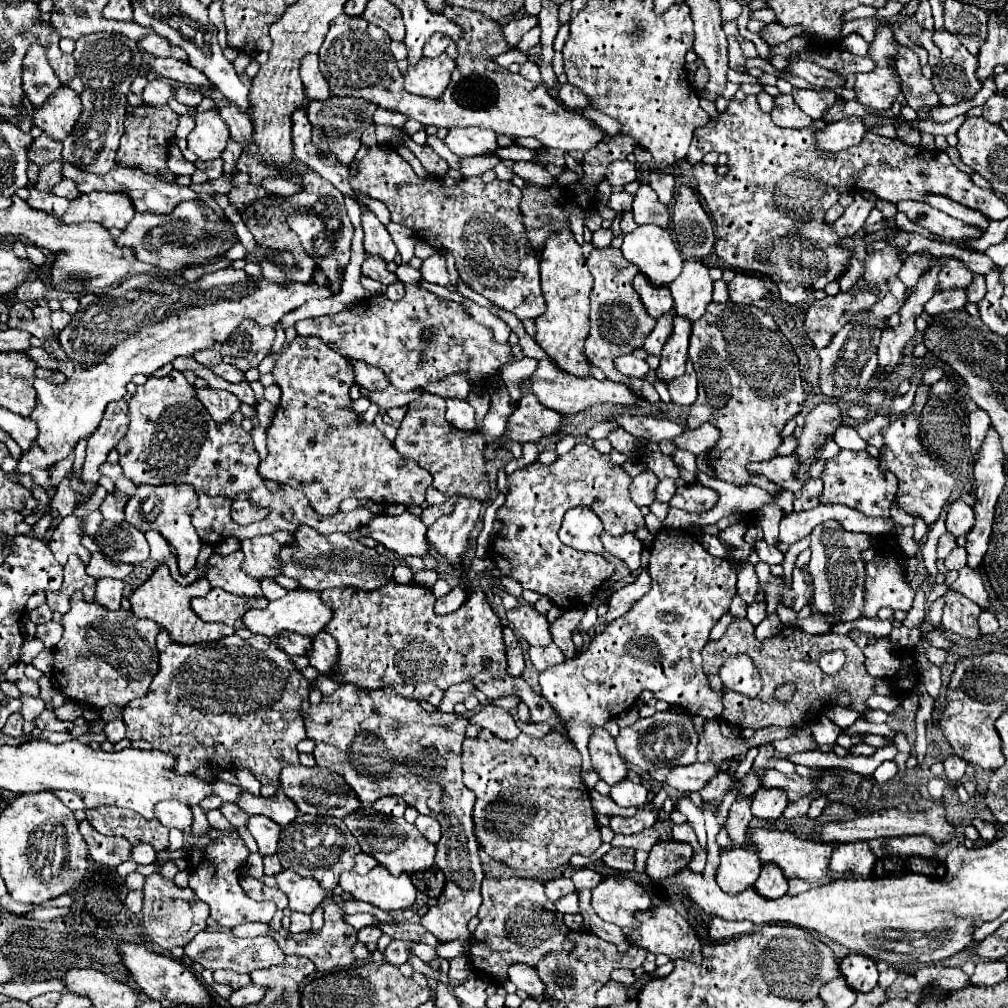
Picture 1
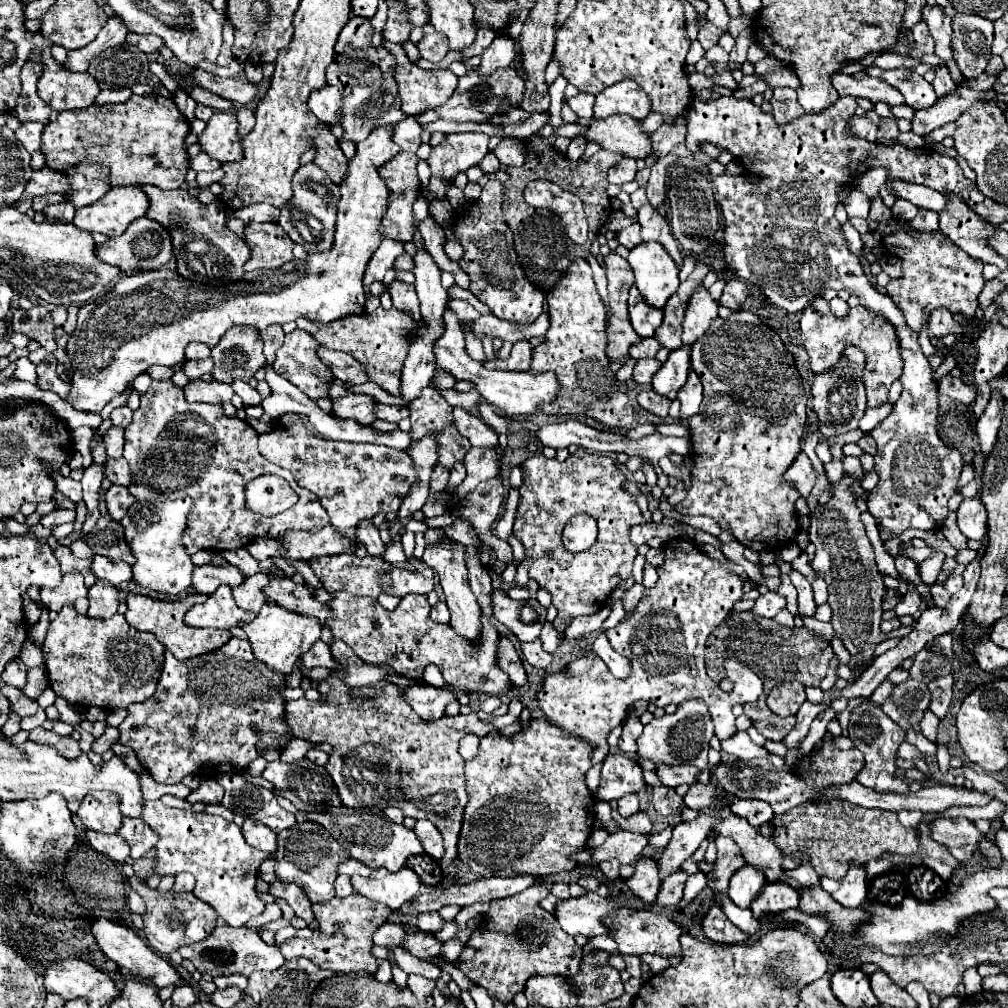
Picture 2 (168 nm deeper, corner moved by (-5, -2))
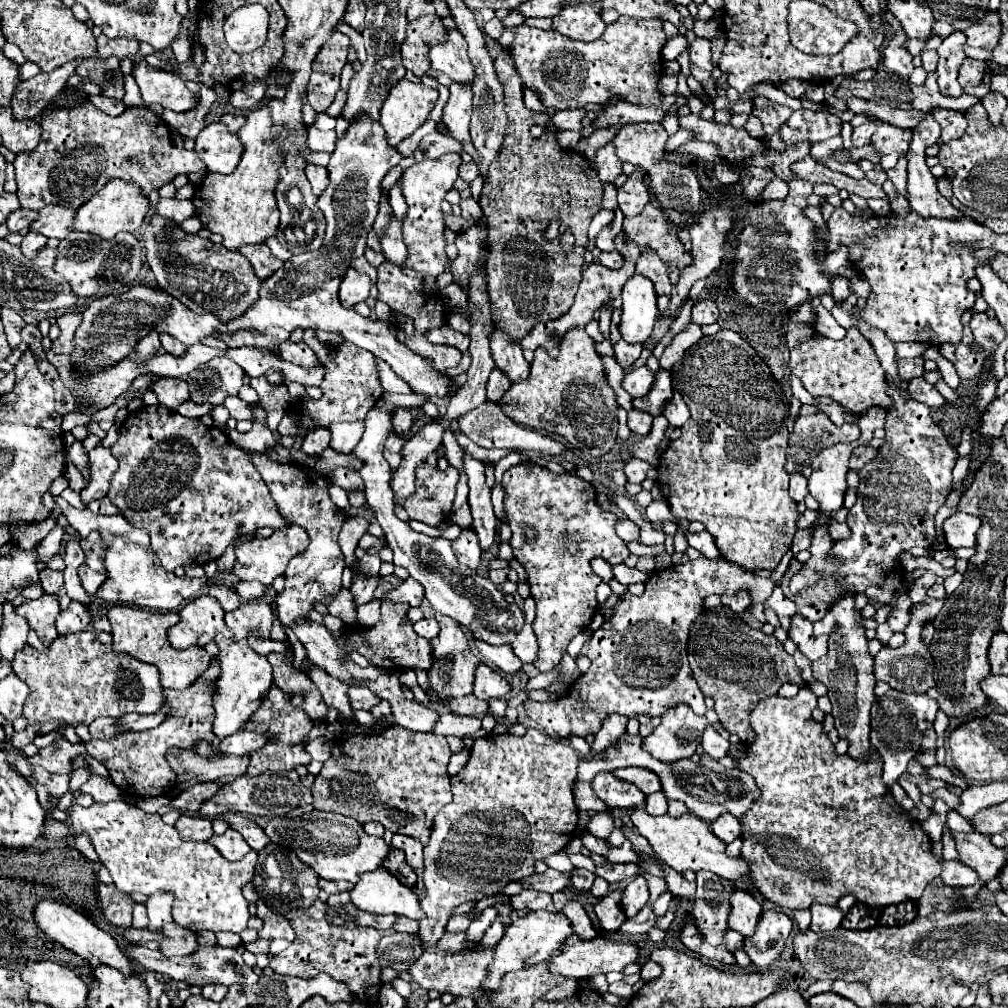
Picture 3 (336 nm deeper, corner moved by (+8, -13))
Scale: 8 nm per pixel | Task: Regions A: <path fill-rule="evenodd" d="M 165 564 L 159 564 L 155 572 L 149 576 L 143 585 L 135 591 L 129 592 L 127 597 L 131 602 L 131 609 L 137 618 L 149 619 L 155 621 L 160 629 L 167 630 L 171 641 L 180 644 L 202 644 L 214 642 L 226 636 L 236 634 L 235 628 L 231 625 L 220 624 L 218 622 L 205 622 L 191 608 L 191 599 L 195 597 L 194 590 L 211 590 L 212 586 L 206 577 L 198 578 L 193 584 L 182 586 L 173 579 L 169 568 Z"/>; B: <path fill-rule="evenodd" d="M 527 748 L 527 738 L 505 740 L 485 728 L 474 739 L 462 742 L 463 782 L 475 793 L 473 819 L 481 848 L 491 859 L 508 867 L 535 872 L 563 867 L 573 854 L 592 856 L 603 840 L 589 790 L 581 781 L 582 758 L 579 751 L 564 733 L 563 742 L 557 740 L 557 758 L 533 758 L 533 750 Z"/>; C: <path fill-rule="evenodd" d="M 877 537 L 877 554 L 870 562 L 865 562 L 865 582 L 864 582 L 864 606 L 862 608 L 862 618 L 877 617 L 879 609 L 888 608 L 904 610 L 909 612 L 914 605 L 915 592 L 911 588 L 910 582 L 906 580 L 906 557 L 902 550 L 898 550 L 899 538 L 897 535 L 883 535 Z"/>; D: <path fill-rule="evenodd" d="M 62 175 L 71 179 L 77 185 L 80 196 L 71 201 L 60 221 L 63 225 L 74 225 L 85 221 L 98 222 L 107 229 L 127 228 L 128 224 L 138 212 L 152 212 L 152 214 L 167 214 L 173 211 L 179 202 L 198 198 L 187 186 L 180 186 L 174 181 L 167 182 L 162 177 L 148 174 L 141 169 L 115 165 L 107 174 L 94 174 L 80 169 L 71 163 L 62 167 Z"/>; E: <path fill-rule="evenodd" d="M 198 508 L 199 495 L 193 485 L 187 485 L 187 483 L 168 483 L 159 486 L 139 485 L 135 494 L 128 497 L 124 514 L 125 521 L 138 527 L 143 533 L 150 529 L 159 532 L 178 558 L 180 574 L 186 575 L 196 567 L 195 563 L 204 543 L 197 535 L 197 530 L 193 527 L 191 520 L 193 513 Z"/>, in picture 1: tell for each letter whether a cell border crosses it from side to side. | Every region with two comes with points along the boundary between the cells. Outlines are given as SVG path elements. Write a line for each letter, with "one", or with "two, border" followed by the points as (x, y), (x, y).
A: one
B: one
C: one
D: two, border (80, 195), (93, 190), (119, 191), (129, 198), (136, 210)
E: one

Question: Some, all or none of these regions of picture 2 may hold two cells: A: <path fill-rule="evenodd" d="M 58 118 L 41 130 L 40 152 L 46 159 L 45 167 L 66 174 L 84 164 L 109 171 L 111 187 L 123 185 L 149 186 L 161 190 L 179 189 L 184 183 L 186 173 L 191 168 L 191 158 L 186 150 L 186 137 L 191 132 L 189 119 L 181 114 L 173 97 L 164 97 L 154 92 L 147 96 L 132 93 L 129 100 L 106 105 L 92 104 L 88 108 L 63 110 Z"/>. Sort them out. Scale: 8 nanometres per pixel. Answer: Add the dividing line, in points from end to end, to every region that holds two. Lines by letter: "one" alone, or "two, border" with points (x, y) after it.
A: one

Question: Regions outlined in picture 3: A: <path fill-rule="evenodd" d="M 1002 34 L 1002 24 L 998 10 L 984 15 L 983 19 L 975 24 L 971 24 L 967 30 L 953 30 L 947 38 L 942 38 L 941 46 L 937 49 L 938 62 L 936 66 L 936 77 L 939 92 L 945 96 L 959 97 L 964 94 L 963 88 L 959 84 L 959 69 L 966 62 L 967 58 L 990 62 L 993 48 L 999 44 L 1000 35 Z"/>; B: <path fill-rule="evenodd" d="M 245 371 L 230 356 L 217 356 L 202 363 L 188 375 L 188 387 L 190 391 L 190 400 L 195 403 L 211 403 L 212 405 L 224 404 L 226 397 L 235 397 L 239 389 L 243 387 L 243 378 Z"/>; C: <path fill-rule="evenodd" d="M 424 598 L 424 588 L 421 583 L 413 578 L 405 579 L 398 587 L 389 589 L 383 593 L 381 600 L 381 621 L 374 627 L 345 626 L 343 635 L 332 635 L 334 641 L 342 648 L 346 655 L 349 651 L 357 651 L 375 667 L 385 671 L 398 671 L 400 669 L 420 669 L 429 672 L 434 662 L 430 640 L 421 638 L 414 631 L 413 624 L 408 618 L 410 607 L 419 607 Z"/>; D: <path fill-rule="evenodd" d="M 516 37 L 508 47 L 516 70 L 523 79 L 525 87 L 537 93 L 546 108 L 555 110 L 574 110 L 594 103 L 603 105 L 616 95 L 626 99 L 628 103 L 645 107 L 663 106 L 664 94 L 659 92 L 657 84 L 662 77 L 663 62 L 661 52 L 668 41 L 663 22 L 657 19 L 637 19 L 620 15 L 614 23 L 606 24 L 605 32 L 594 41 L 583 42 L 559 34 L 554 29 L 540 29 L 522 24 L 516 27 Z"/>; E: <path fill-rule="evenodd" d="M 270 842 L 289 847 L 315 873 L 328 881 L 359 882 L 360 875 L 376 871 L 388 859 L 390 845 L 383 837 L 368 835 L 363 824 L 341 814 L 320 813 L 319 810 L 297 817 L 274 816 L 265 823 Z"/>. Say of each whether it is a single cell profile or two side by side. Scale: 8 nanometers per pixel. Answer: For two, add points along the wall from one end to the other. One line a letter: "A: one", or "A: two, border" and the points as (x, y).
A: two, border (964, 31), (966, 41), (963, 44), (963, 52), (968, 57)
B: one
C: two, border (382, 600), (390, 599), (405, 602), (410, 606)
D: one
E: one

